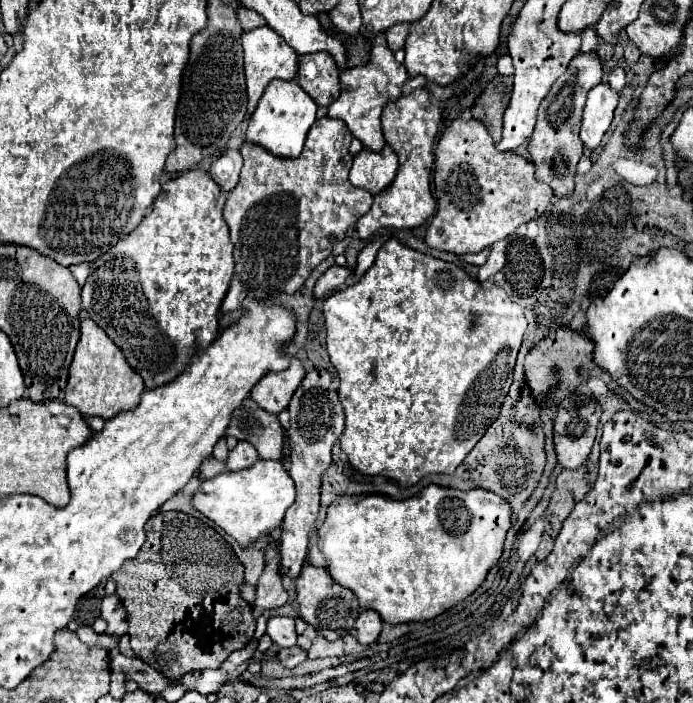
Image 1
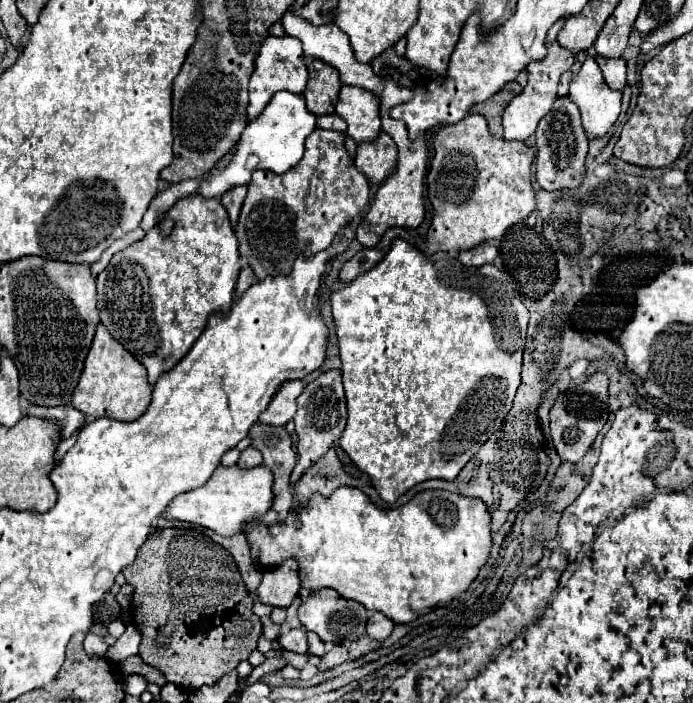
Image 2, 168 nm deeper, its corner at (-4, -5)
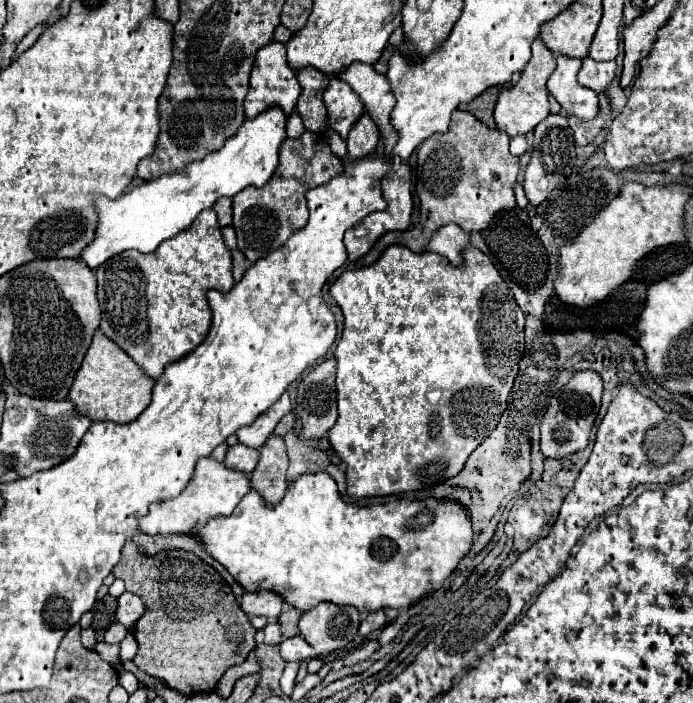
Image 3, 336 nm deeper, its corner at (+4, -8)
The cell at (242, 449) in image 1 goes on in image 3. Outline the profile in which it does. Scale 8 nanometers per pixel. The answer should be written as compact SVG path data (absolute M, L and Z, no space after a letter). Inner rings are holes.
M242 443L230 447L226 453L226 459L224 459L224 465L228 469L234 469L234 471L240 471L246 475L250 475L254 471L256 463L258 463L258 449L246 447Z

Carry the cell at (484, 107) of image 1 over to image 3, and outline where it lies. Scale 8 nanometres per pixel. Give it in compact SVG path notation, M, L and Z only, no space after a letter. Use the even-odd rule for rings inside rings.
M492 87L492 89L488 89L488 91L484 91L480 97L476 97L474 101L460 105L460 109L470 111L474 117L478 117L478 119L480 119L482 123L486 123L486 125L494 125L492 111L494 111L494 103L496 103L500 91L502 91L500 87Z

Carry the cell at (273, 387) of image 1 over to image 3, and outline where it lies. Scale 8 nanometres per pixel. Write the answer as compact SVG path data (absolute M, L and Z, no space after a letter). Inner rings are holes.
M284 393L284 397L278 397L276 405L272 405L272 409L264 411L252 425L236 431L238 441L244 443L244 445L248 445L248 447L260 449L264 445L264 441L270 437L270 433L274 431L274 427L278 425L278 421L288 411L290 411L290 397L288 397L288 393Z

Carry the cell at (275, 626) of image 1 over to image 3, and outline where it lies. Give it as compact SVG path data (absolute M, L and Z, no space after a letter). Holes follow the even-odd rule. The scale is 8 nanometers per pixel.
M300 635L290 637L290 639L284 639L284 641L280 643L280 653L282 653L282 657L284 657L286 661L302 661L302 659L314 657L312 647L310 647Z

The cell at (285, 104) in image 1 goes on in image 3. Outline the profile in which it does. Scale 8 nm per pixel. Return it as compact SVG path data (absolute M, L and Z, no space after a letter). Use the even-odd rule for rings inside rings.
M268 109L254 119L246 119L222 149L208 153L208 157L200 161L192 161L184 171L142 183L114 201L108 197L94 197L98 215L96 235L76 259L90 269L98 269L106 259L128 249L152 253L162 241L188 229L198 213L210 209L216 199L234 197L246 187L264 187L278 165L278 149L286 139L286 119L282 109Z

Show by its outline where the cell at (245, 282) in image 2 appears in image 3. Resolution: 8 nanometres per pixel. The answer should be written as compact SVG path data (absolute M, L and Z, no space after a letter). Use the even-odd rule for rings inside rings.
M238 249L232 251L232 255L234 255L234 281L240 281L242 275L244 275L244 271L246 271L250 265L248 265L244 253L240 253Z

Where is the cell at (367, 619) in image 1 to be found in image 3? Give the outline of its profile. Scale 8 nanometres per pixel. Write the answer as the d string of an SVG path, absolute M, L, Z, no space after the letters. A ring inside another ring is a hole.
M374 611L374 613L366 613L362 617L362 623L360 623L360 635L362 637L370 637L374 633L378 633L384 625L386 625L386 613L384 611Z

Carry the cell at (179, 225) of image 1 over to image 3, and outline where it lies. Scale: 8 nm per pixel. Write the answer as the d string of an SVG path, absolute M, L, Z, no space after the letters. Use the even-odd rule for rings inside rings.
M206 209L196 217L196 221L178 233L176 237L162 241L154 253L136 253L124 251L112 261L106 261L96 269L98 277L98 301L102 307L100 331L118 343L142 369L148 377L158 379L164 373L164 367L180 361L190 351L194 351L210 331L212 313L206 301L210 289L220 289L222 293L230 291L234 285L232 279L232 253L226 249L216 213Z

